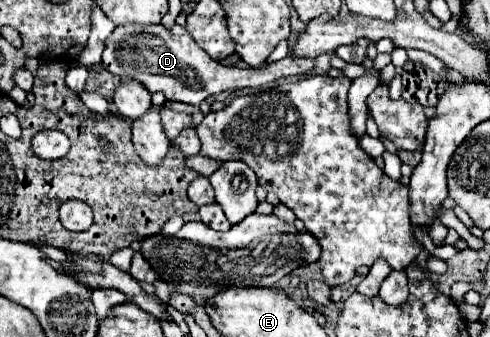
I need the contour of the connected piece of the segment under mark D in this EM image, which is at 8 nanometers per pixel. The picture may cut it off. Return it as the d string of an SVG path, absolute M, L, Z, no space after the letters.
M125 24L117 26L105 40L105 68L121 78L121 80L141 80L141 84L149 92L163 92L167 100L201 104L205 98L219 94L223 90L241 90L241 88L257 88L279 78L307 74L313 68L313 60L309 58L293 58L287 56L279 62L265 64L261 68L229 68L209 58L189 36L189 32L181 26L165 28L157 26L141 26L141 24Z

